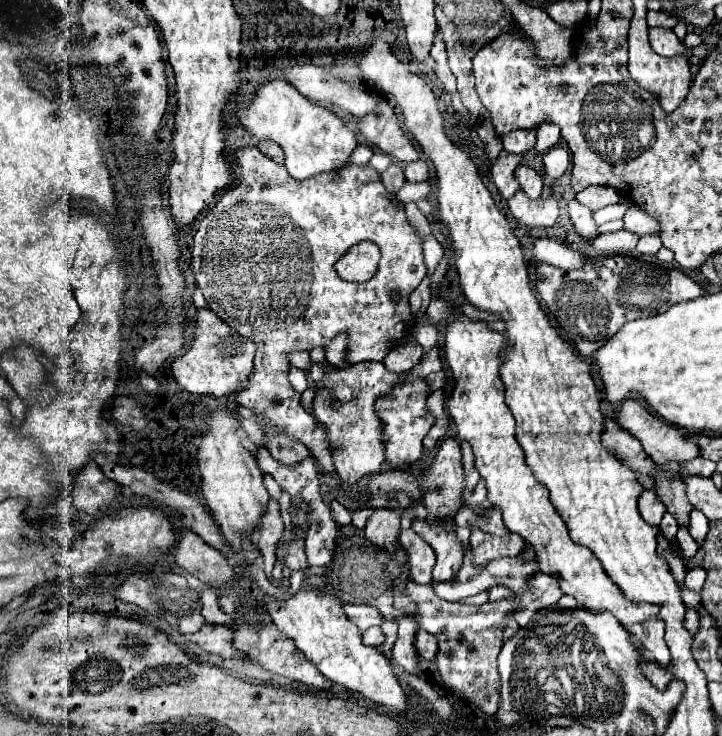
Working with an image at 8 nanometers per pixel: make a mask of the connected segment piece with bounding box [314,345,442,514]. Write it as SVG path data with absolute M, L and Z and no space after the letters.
M436 345L414 368L403 374L394 374L394 372L386 370L386 366L382 362L360 362L360 364L352 364L348 368L332 370L320 380L320 392L316 390L316 396L314 396L314 414L322 424L328 426L328 440L332 440L332 444L336 448L334 450L334 464L336 464L336 472L342 480L336 500L344 508L348 508L350 514L364 508L370 498L368 490L354 490L352 486L362 476L380 472L382 462L384 462L384 444L380 442L382 424L376 418L374 402L382 394L390 392L390 388L396 382L400 382L403 375L428 376L440 370L442 370L442 360L440 360L439 348Z

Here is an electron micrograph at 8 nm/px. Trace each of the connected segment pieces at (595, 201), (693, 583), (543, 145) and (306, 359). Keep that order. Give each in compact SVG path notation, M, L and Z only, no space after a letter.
M588 186L586 190L576 194L576 200L580 204L588 206L590 210L600 210L608 204L618 204L620 194L614 188L608 188L608 186Z
M698 564L698 566L694 566L694 568L688 572L688 576L686 576L686 586L688 586L690 590L694 590L694 592L702 592L704 580L706 580L706 570Z
M540 124L538 130L538 140L536 140L536 146L534 150L536 152L546 152L550 150L552 146L558 146L560 144L560 130L556 128L556 124Z
M306 351L293 352L290 356L288 356L288 360L290 360L290 364L292 366L297 367L304 372L307 371L311 363L310 355Z

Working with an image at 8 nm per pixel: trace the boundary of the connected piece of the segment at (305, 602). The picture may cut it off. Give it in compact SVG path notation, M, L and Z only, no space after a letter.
M304 588L288 600L276 600L274 596L266 596L264 604L280 632L290 636L296 648L324 676L328 676L342 688L360 694L362 698L368 698L374 704L386 706L394 712L406 712L406 694L398 678L394 676L386 656L378 652L374 646L368 648L362 644L362 634L358 626L348 620L348 616L342 610L342 602L336 596Z

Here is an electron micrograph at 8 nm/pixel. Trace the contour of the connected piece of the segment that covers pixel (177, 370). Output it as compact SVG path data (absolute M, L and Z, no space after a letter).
M200 310L194 324L194 340L192 348L186 350L184 356L176 358L172 364L172 376L176 382L194 396L214 396L222 398L240 390L242 382L252 374L256 344L246 340L238 332L222 322L212 310Z

